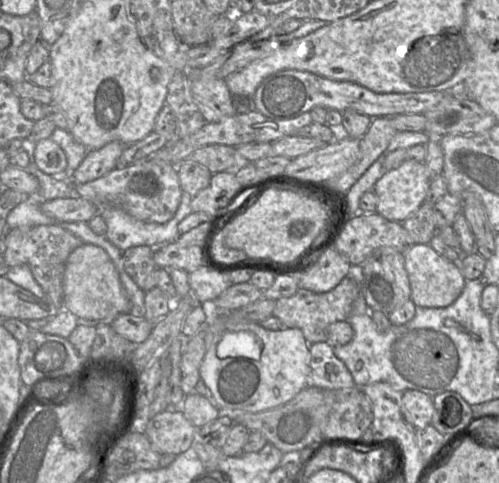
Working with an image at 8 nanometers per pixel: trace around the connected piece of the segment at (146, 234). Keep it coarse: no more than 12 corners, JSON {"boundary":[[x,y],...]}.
{"boundary":[[183,191],[166,223],[138,220],[119,206],[100,215],[107,238],[120,250],[152,248],[176,240],[191,214],[193,197]]}

